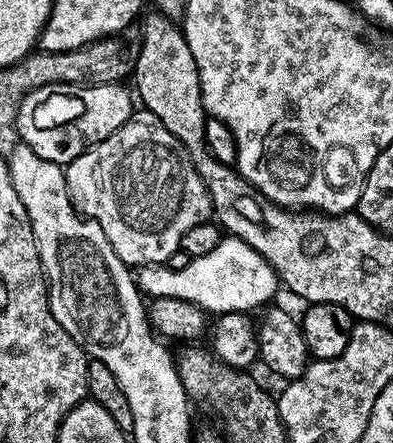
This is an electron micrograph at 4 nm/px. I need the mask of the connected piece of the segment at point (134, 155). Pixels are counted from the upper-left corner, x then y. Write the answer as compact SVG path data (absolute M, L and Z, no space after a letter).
M138 109L107 140L97 143L64 167L69 198L77 213L95 220L103 228L103 236L111 240L111 248L130 268L146 264L165 264L176 250L181 248L183 236L201 222L210 221L213 205L207 188L195 172L189 154L167 128L159 124L150 110Z

